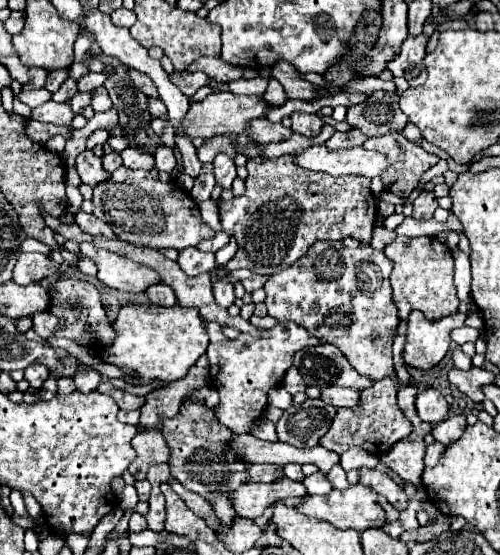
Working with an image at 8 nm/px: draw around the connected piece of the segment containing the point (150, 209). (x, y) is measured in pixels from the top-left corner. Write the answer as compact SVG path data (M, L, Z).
M124 167L116 169L108 181L102 181L94 187L92 203L94 217L106 221L118 239L134 245L146 245L152 249L174 247L182 251L214 235L214 231L204 225L198 203L190 197L190 193L182 187L178 187L176 193L174 183L158 181L156 173L152 171L130 171Z

